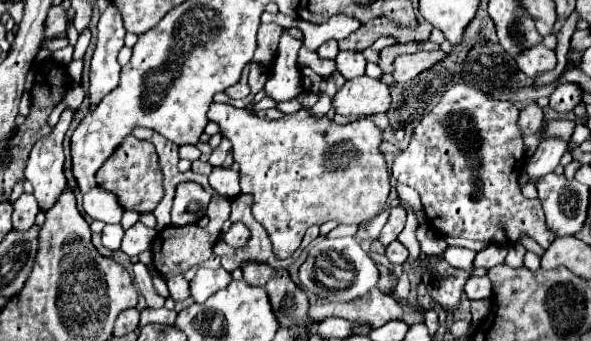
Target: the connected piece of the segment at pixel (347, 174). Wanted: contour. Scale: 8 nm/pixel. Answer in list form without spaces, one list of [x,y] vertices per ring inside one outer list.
[[[211,103],[209,119],[215,121],[221,127],[223,137],[233,143],[235,161],[241,165],[241,193],[255,197],[253,217],[265,227],[279,259],[287,259],[297,251],[305,231],[311,225],[321,225],[325,221],[363,223],[365,219],[375,217],[387,203],[391,185],[389,169],[379,149],[381,131],[369,119],[337,125],[327,117],[313,119],[307,109],[301,109],[297,113],[283,115],[277,121],[269,121],[267,117],[257,117],[253,111],[223,103]]]

